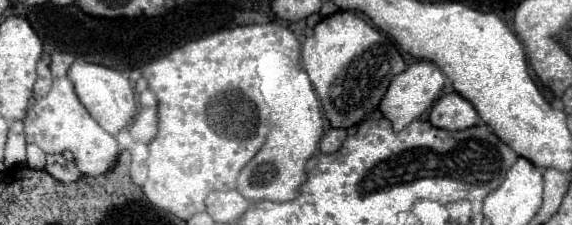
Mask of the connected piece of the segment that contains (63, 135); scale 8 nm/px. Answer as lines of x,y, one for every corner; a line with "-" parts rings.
65,51
51,53
49,69
53,73
53,85
51,85
51,91
47,95
35,99
33,107
27,111
27,117
23,119
25,139
27,139
27,143
39,145
45,153
71,151
75,155
75,163
77,163
79,171
83,175
97,177
97,175
109,171
117,163
119,149
117,149
117,139
113,135
109,135
89,115
89,111
83,107
83,103
79,101
79,97
75,93
75,87
73,87
67,73
77,57
81,57
81,55
79,53
69,55

